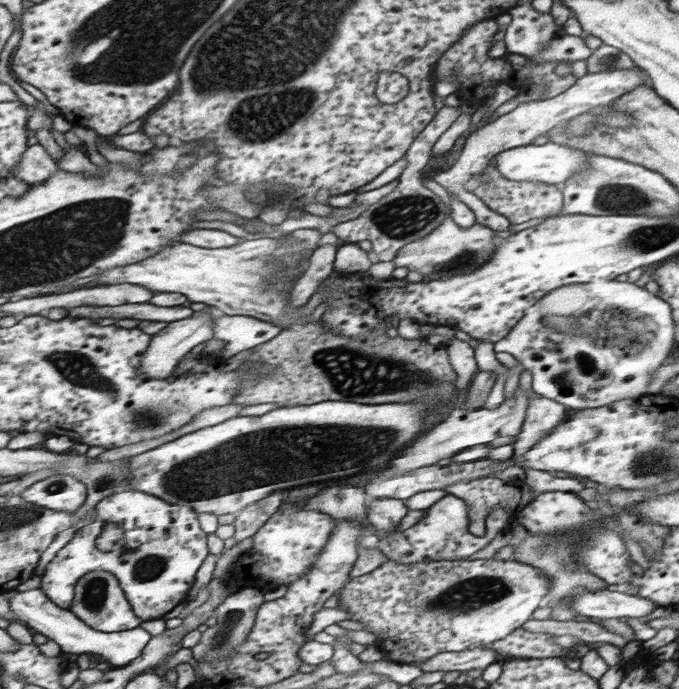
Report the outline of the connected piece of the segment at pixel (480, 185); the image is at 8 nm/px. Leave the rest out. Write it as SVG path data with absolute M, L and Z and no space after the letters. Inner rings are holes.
M491 159L486 167L480 173L471 175L469 180L465 181L463 188L468 193L475 194L481 198L489 208L503 215L510 224L521 224L527 222L531 218L543 218L557 214L564 206L563 192L561 187L551 186L537 181L514 181L505 179L500 175L500 171L496 168L496 164ZM483 176L487 178L487 182L483 180Z

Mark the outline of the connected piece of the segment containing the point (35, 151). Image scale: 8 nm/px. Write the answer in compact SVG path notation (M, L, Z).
M33 141L25 150L21 162L15 166L15 175L29 184L43 184L53 174L57 174L61 167L51 158L47 148L41 143Z

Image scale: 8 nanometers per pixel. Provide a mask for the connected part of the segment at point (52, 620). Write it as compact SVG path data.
M41 585L28 591L19 591L11 598L11 610L16 614L19 620L23 620L31 628L35 629L37 634L42 634L48 639L53 640L65 653L96 654L116 667L130 665L135 659L139 659L145 647L152 639L151 634L143 628L137 627L133 630L121 632L101 632L90 627L79 616L71 614L53 601L49 600Z

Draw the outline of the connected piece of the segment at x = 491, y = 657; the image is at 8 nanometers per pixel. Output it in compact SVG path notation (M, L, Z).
M477 647L461 652L441 652L433 656L432 659L423 660L417 664L423 672L449 672L449 670L458 670L460 673L476 668L484 669L492 662L497 660L497 653L491 647Z

